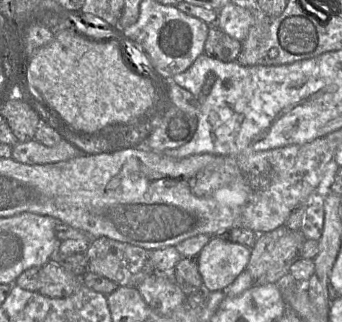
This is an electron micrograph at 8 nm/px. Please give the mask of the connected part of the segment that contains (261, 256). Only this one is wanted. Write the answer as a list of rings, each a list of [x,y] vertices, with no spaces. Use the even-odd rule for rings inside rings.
[[[285,225],[257,235],[257,239],[250,249],[250,258],[246,266],[253,285],[276,284],[280,278],[289,274],[290,266],[300,257],[304,240],[305,237],[300,230],[291,230]]]

